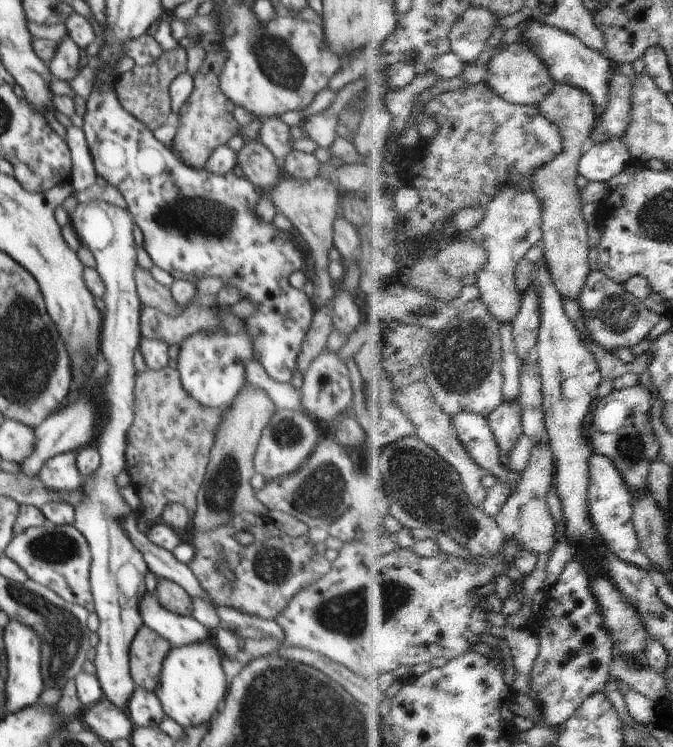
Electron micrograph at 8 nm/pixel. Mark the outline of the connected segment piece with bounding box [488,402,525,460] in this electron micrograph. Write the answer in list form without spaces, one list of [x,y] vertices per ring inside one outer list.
[[[503,403],[489,419],[498,439],[502,458],[509,459],[511,452],[518,446],[525,433],[523,416],[518,416],[518,407],[522,404]]]

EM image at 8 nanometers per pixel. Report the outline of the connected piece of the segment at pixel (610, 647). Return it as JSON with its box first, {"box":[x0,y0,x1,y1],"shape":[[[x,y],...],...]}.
{"box":[529,560,616,727],"shape":[[[574,560],[562,573],[558,584],[552,590],[552,596],[548,596],[548,614],[552,614],[540,628],[542,634],[542,650],[534,670],[531,674],[532,692],[529,694],[543,718],[554,727],[562,727],[565,722],[571,720],[584,703],[596,693],[601,693],[608,682],[613,678],[612,666],[616,659],[615,642],[612,640],[611,632],[606,625],[603,610],[599,605],[595,592],[591,587],[592,576],[580,560]]]}

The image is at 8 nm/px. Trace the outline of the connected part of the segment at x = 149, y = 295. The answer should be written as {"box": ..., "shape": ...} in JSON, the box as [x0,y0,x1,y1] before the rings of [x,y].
{"box":[133,266,186,317],"shape":[[[137,266],[133,275],[138,296],[144,307],[160,309],[171,317],[179,315],[186,308],[176,304],[170,288],[158,283],[150,271]]]}

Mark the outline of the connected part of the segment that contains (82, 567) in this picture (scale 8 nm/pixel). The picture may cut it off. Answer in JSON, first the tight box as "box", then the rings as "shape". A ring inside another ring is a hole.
{"box":[4,520,93,607],"shape":[[[46,520],[41,527],[27,528],[13,535],[4,554],[26,572],[28,579],[47,586],[65,602],[84,607],[93,600],[89,581],[90,547],[87,538],[73,524],[55,525]]]}

